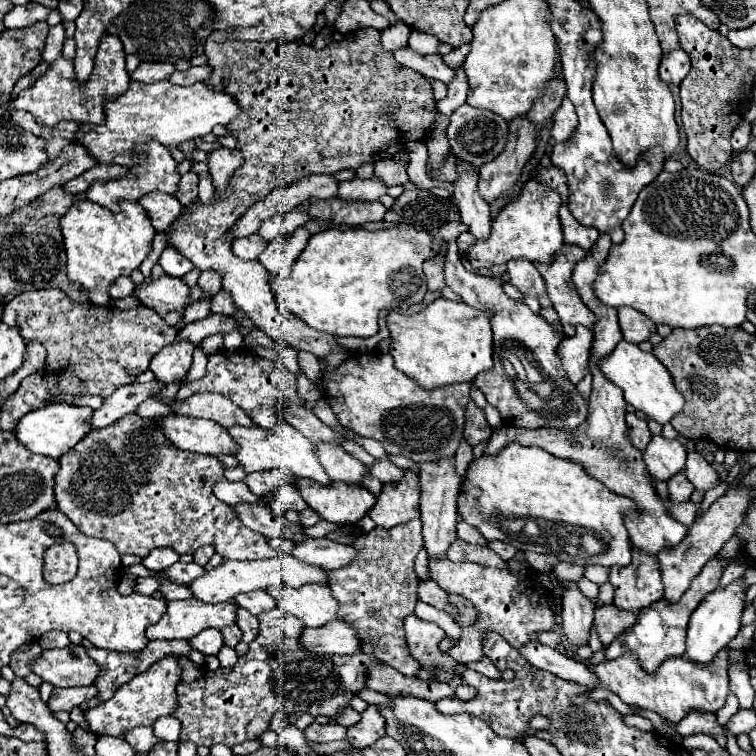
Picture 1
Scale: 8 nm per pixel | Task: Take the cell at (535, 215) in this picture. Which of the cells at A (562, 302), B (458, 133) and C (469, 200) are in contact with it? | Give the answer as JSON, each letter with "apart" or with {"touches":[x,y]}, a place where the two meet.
{"A":{"touches":[553,260]},"B":"apart","C":{"touches":[489,232]}}

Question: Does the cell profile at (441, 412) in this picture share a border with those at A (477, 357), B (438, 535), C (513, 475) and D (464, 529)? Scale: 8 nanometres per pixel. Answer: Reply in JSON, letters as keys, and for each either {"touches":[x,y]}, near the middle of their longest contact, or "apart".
{"A":{"touches":[417,383]},"B":{"touches":[436,460]},"C":"apart","D":"apart"}

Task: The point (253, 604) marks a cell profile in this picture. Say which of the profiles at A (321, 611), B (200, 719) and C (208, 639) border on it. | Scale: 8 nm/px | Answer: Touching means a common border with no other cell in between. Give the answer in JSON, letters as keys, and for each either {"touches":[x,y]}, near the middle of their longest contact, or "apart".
{"A":{"touches":[273,597]},"B":{"touches":[267,610]},"C":"apart"}

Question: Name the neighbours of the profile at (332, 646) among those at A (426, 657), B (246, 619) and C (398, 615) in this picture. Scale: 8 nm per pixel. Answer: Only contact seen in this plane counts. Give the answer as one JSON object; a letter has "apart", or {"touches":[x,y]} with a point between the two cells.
{"A":"apart","B":"apart","C":{"touches":[355,629]}}

